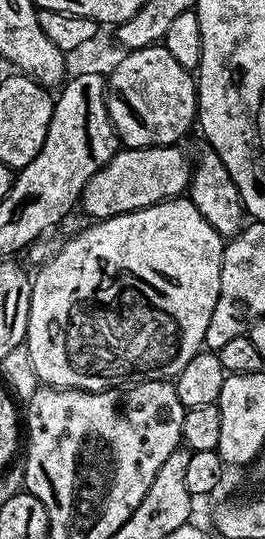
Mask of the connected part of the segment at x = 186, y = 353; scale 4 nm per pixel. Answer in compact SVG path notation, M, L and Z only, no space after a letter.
M184 195L171 197L169 201L159 201L138 211L96 219L88 224L92 225L86 226L81 233L74 234L61 249L59 246L32 277L26 344L30 351L30 363L34 363L37 382L53 389L85 389L93 393L109 387L131 385L137 381L175 379L182 367L186 367L186 363L190 363L190 359L194 359L194 355L201 352L204 345L206 327L210 327L210 315L214 315L214 303L218 303L225 238L214 231L210 223L206 223L206 215L202 215L202 211L198 211L198 207L194 207L194 203Z

